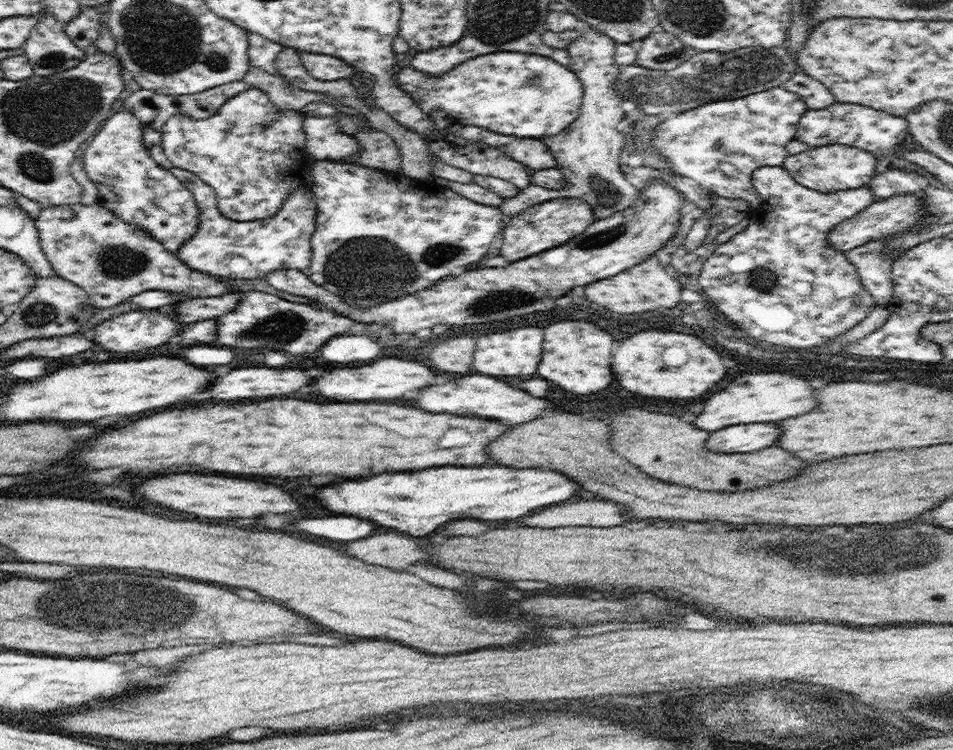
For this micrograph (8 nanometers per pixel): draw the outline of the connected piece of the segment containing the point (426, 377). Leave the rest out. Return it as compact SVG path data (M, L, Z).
M372 362L360 364L360 368L334 368L324 376L316 376L312 380L312 390L324 398L332 400L392 400L404 398L406 394L416 392L434 378L432 370L420 362Z

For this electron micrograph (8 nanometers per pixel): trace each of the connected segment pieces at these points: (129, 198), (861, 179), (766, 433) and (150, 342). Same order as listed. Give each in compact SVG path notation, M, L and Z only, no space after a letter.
M118 104L99 131L83 146L84 171L98 188L99 202L118 218L152 234L164 248L176 256L200 223L200 208L190 189L160 166L144 145L145 126L132 109Z
M833 144L823 147L812 147L795 155L788 155L782 166L790 173L796 182L824 193L845 191L867 186L870 179L876 174L878 158L872 152L862 148Z
M736 424L712 432L706 439L706 450L711 452L754 452L772 446L778 438L774 424Z
M134 310L117 316L111 316L104 322L94 327L94 334L88 334L96 344L110 352L138 352L144 348L154 348L160 344L166 344L170 336L174 336L180 330L180 322L172 318L172 314L162 314L158 310Z

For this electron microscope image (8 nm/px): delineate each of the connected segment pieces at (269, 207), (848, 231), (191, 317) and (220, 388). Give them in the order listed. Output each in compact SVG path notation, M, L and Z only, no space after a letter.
M248 88L236 95L206 119L194 119L184 113L170 116L161 130L162 148L174 167L193 172L212 186L217 194L216 204L224 216L237 221L260 220L276 214L284 199L298 187L313 195L310 169L316 160L306 151L304 117L299 111L278 110L258 88Z
M904 194L904 196L892 196L892 198L886 200L875 200L870 206L858 212L852 218L834 225L832 230L828 232L827 242L832 248L847 253L870 240L878 240L880 237L890 235L890 233L896 234L898 231L904 231L906 227L912 228L912 225L920 223L922 219L924 219L923 195Z
M238 290L222 294L220 298L192 298L188 302L180 302L178 308L174 308L174 318L184 324L192 324L206 318L222 316L224 312L232 312L236 302L242 301L242 295L244 292Z
M238 368L226 376L216 378L208 392L216 400L242 398L270 398L290 394L310 384L310 376L302 370L278 368Z

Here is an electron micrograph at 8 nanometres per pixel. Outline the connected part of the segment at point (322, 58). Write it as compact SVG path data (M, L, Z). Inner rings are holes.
M299 51L299 53L304 68L318 80L336 81L351 79L352 72L354 72L354 67L340 59L340 57L302 51Z

